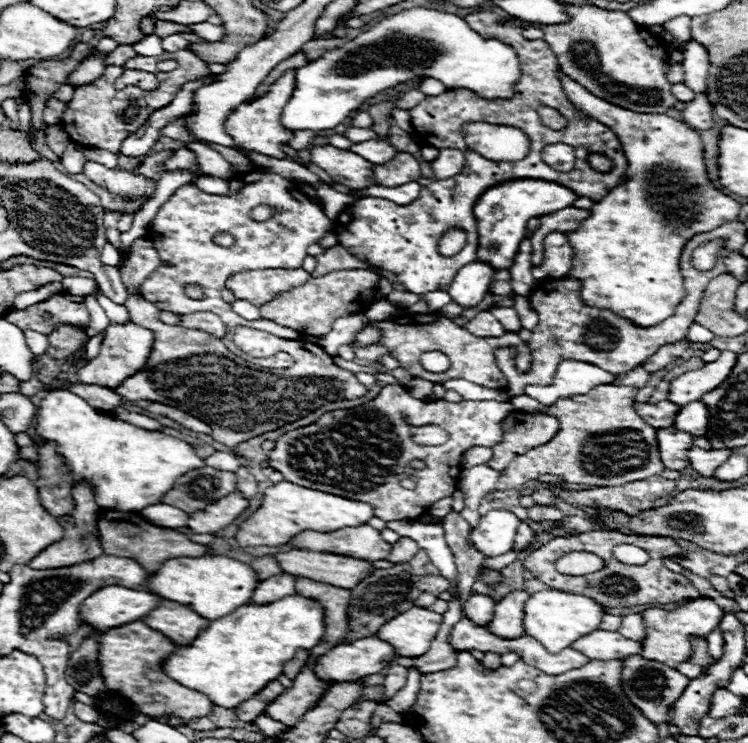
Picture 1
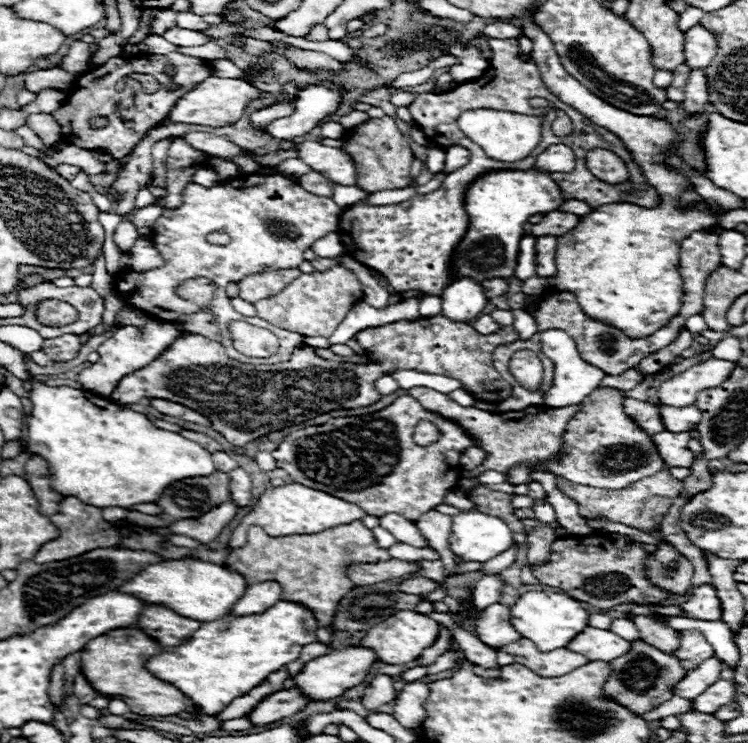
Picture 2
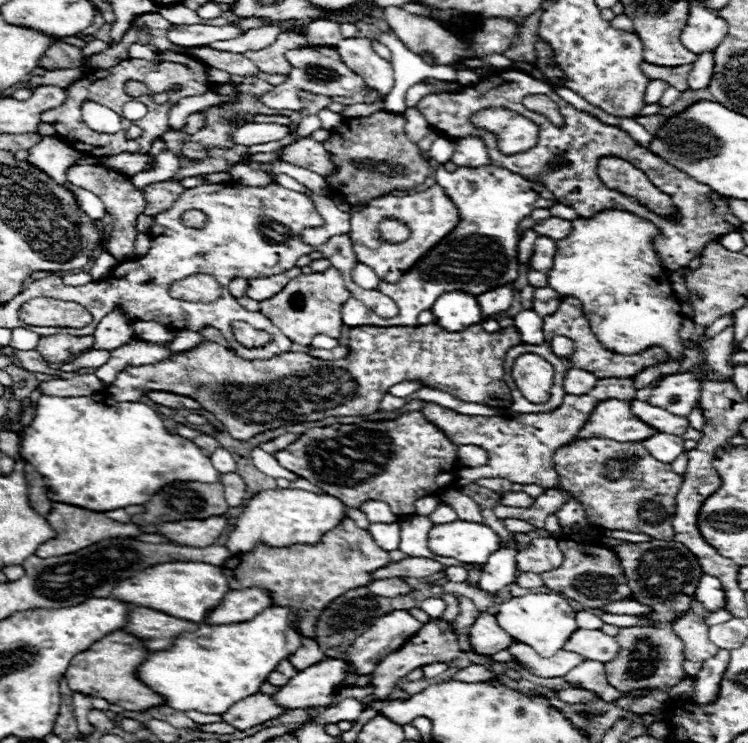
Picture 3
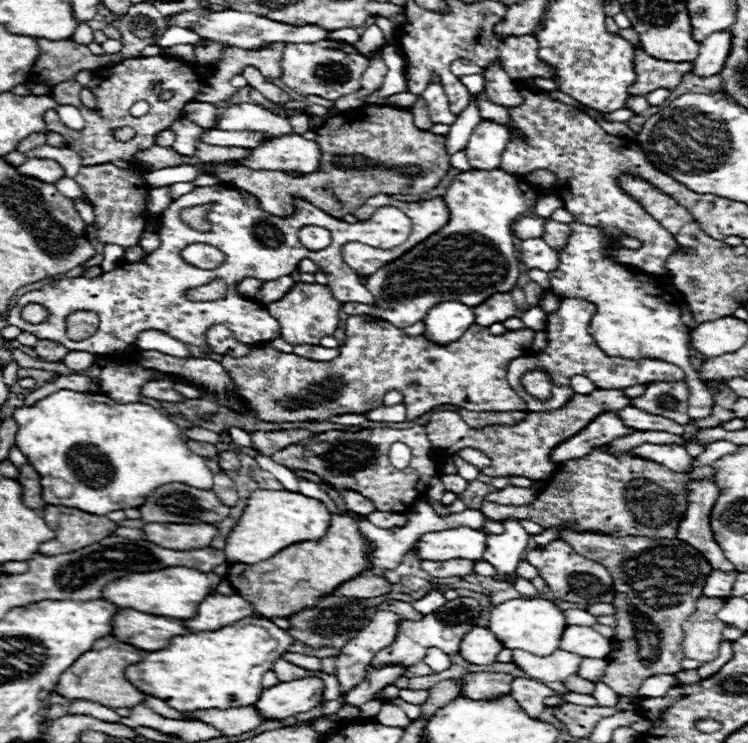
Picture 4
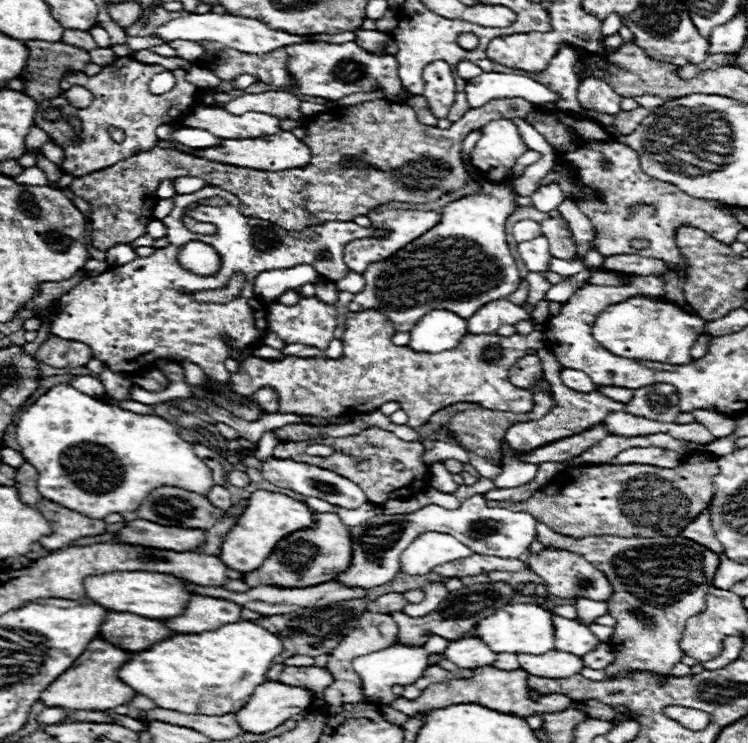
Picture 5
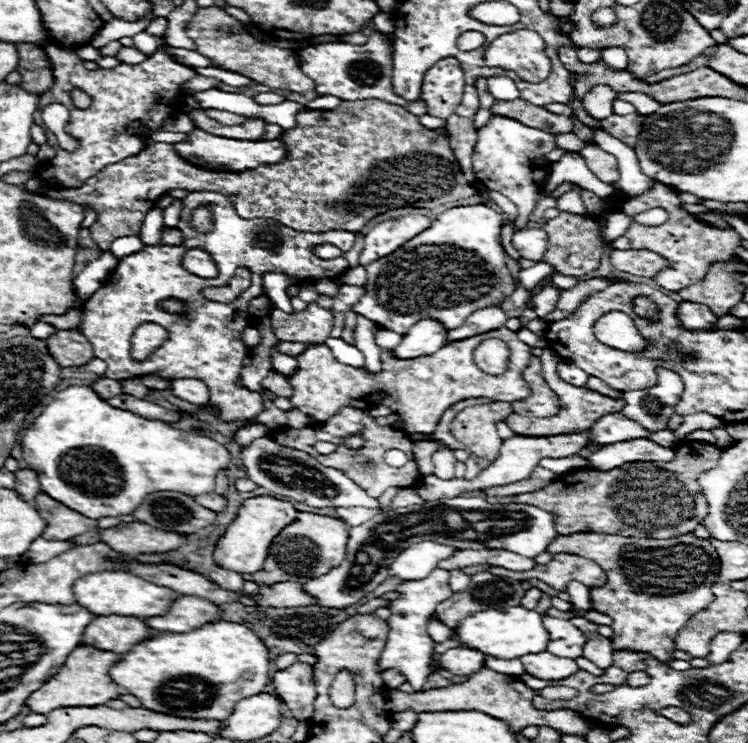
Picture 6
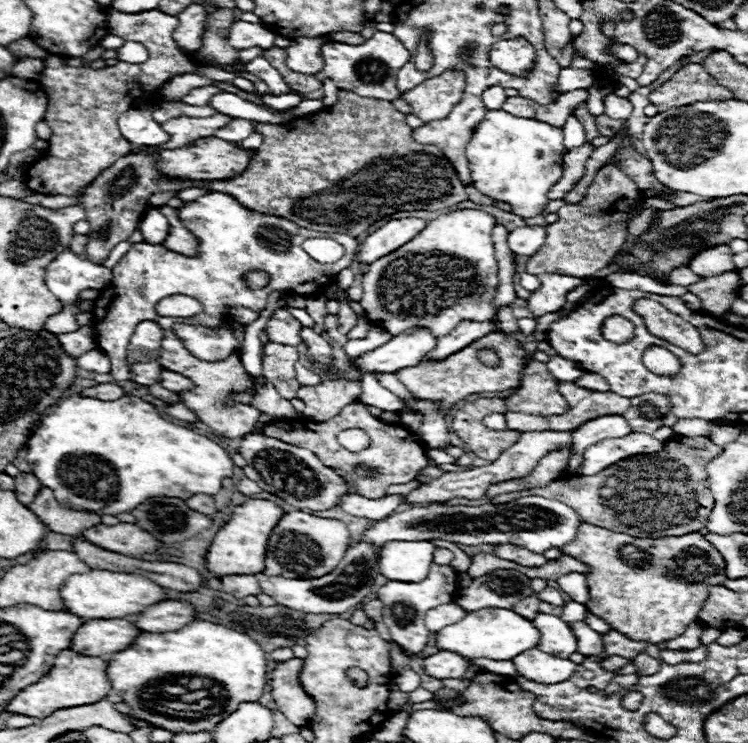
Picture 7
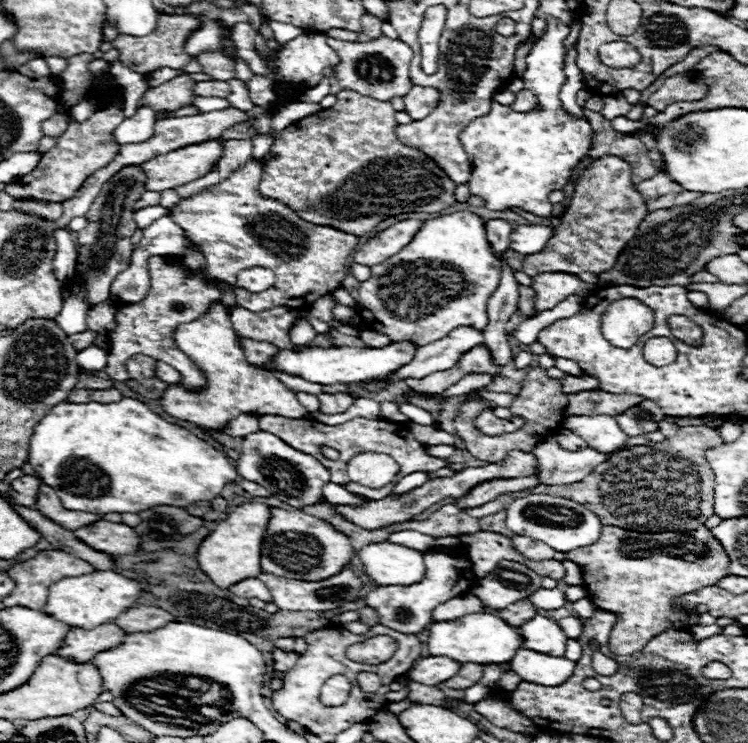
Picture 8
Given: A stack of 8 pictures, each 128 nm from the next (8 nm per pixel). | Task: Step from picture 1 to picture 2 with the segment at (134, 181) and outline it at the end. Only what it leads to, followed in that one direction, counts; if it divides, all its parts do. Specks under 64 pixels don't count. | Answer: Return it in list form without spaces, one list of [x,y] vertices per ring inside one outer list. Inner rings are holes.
[[[68,144],[64,146],[60,152],[52,152],[48,156],[42,156],[42,160],[46,164],[50,164],[52,168],[58,164],[58,162],[64,162],[64,164],[72,164],[72,166],[78,166],[82,168],[88,176],[92,174],[102,174],[102,162],[98,162],[90,150],[86,148],[80,148],[80,146],[74,146],[74,144]]]

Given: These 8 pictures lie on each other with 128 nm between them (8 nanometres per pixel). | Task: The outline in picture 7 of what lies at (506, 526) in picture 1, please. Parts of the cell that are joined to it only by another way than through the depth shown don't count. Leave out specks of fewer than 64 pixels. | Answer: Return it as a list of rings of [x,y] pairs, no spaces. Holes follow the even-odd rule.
[[[390,542],[382,550],[380,572],[396,582],[420,582],[428,576],[436,546],[432,542]]]

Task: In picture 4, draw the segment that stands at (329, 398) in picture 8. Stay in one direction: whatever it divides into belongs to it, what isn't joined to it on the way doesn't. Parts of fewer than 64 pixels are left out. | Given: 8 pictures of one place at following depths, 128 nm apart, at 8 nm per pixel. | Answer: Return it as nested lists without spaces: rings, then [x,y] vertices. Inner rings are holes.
[[[348,316],[346,320],[346,342],[342,352],[332,362],[314,362],[296,354],[278,352],[272,346],[252,346],[250,356],[232,358],[222,356],[222,368],[228,372],[236,386],[236,392],[244,400],[248,412],[262,422],[318,422],[330,416],[342,414],[366,414],[382,406],[382,398],[388,390],[404,392],[404,402],[408,408],[408,420],[414,420],[438,404],[454,404],[466,410],[490,410],[490,412],[526,412],[524,400],[510,388],[506,380],[506,370],[510,360],[524,354],[534,338],[530,330],[508,330],[500,336],[492,336],[488,328],[478,328],[474,324],[464,336],[446,346],[436,346],[426,340],[424,334],[408,336],[402,328],[394,328],[384,320],[374,320],[368,316]]]

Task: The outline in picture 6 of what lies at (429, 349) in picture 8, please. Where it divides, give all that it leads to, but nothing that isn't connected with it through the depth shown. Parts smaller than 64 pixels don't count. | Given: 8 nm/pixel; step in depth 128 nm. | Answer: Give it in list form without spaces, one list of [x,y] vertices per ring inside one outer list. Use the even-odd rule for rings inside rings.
[[[488,306],[488,308],[476,310],[470,314],[470,318],[462,326],[448,332],[448,342],[460,340],[460,338],[470,338],[476,334],[484,334],[490,330],[498,330],[504,326],[504,322],[508,318],[510,316],[500,306]]]

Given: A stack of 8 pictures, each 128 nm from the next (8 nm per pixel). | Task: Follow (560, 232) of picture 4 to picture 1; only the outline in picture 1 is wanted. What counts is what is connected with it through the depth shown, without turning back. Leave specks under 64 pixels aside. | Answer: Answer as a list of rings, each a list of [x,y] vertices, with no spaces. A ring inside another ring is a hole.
[[[570,206],[564,210],[558,210],[554,214],[548,214],[544,218],[540,218],[540,228],[536,232],[532,232],[530,242],[532,242],[533,254],[532,265],[539,266],[543,261],[543,253],[540,253],[543,247],[544,236],[548,232],[572,232],[578,228],[578,224],[582,220],[588,218],[591,212]]]

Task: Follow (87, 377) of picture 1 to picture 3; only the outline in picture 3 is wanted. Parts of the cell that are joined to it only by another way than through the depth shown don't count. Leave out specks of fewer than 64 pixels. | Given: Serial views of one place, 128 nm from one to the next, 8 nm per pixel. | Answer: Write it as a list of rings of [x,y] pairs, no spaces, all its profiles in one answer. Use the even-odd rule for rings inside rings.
[[[132,338],[128,344],[110,350],[110,360],[96,368],[96,376],[100,378],[100,382],[106,386],[110,386],[110,380],[114,380],[114,376],[118,372],[122,372],[122,368],[134,366],[134,364],[156,364],[166,360],[172,354],[168,344],[150,344],[150,342],[142,342],[138,338]]]

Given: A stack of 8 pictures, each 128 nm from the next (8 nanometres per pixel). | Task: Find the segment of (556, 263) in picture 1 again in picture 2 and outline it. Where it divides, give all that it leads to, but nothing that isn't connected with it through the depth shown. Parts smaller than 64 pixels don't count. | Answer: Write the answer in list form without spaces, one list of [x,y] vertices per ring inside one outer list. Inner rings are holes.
[[[544,236],[536,242],[536,274],[542,278],[556,276],[556,238]]]

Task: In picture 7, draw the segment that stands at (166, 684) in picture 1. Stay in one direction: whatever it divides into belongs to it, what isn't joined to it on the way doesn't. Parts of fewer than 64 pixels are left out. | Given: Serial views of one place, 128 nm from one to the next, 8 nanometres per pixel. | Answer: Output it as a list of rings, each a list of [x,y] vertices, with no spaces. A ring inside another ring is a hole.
[[[66,650],[56,656],[50,672],[42,680],[38,680],[36,684],[30,684],[30,688],[24,688],[8,704],[6,710],[14,712],[14,714],[32,716],[32,718],[46,718],[54,710],[60,710],[60,708],[94,704],[94,702],[106,698],[108,692],[110,692],[110,680],[106,678],[106,662],[102,658],[82,656],[74,650]]]

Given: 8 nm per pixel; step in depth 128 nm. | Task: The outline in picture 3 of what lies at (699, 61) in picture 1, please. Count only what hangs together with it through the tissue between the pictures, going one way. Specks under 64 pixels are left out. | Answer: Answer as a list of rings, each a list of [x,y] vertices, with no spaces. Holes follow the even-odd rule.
[[[690,8],[688,24],[682,32],[682,44],[684,48],[690,48],[694,54],[712,52],[722,38],[726,36],[726,22],[716,16],[716,12],[710,12],[706,8]]]

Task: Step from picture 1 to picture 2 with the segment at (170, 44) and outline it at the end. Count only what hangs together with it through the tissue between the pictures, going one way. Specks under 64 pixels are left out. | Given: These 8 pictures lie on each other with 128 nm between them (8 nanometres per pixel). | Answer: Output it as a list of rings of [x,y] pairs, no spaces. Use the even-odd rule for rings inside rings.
[[[174,28],[174,30],[166,32],[164,38],[168,42],[172,42],[174,46],[200,46],[206,42],[206,36],[202,32],[192,32],[192,30],[184,30],[184,28]]]

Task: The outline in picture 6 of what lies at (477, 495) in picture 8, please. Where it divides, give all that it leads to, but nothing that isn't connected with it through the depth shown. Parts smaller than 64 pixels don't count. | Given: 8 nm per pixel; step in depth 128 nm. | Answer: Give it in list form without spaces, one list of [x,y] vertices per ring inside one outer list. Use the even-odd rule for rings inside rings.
[[[536,466],[534,472],[530,474],[530,478],[514,482],[514,484],[506,484],[506,486],[492,486],[486,490],[486,496],[514,496],[514,494],[534,492],[538,488],[546,488],[546,484],[550,484],[554,478],[556,478],[556,474],[552,470]]]

